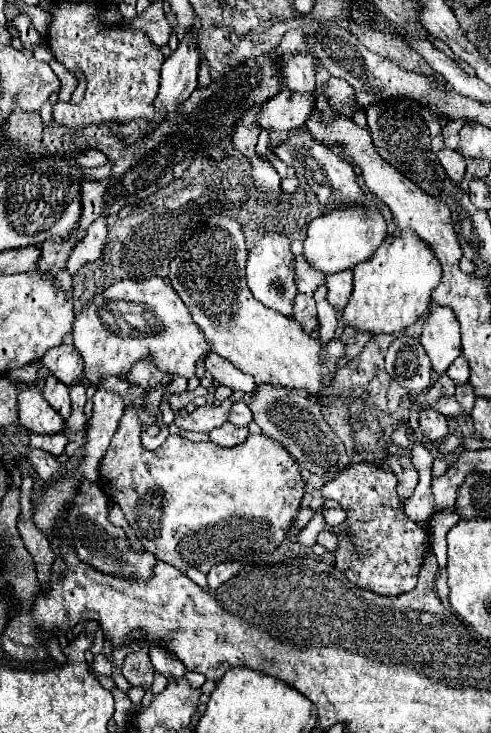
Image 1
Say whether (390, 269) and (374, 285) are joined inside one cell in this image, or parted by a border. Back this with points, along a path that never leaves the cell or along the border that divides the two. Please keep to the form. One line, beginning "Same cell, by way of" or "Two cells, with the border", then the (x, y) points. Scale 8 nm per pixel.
Same cell, by way of (382, 279)

